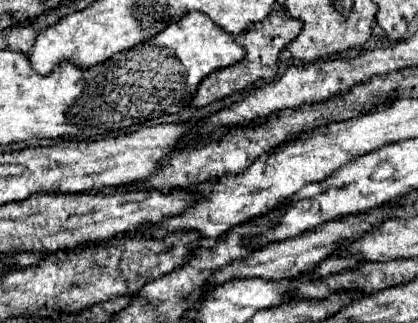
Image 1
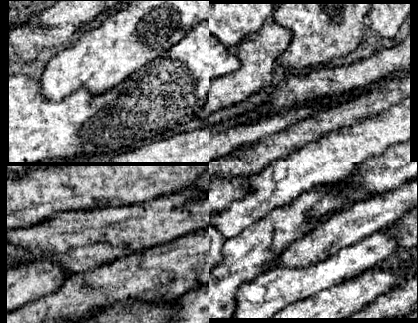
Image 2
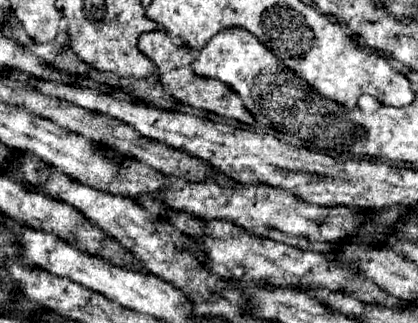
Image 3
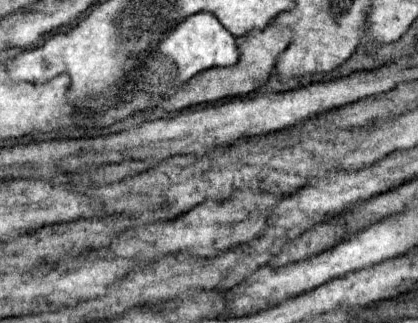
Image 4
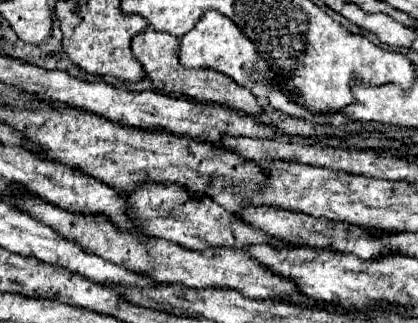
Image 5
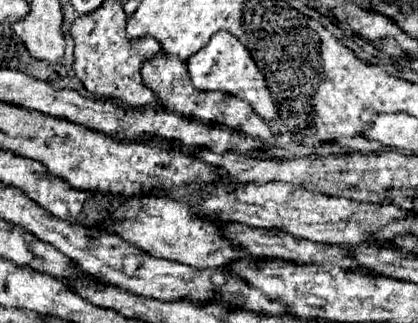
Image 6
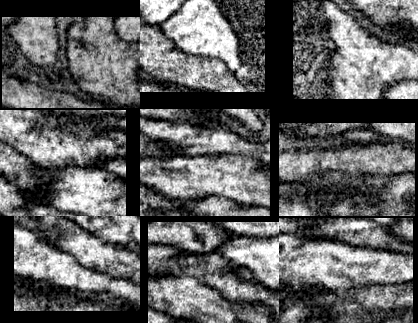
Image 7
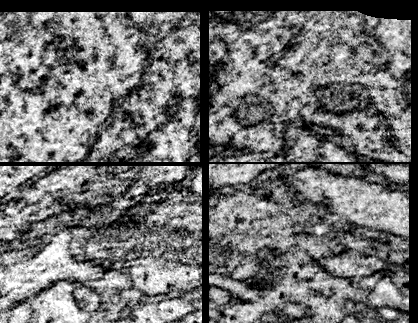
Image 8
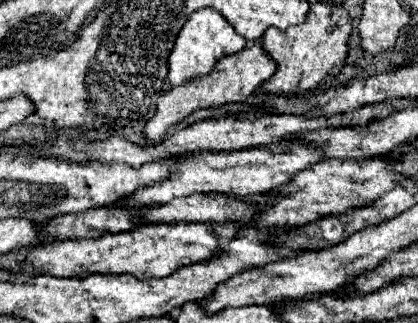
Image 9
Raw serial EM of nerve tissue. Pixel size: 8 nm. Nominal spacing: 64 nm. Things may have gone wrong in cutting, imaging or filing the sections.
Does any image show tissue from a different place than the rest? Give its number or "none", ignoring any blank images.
8

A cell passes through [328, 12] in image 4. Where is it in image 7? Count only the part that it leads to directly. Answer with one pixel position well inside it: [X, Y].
[99, 62]

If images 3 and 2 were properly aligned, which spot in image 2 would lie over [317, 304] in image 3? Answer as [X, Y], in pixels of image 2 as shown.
[128, 303]

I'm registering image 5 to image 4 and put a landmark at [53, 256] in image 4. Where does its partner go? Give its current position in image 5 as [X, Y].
[364, 256]

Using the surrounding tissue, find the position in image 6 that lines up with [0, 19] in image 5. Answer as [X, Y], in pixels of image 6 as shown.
[10, 34]

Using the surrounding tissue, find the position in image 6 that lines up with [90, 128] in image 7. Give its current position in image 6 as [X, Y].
[111, 144]

